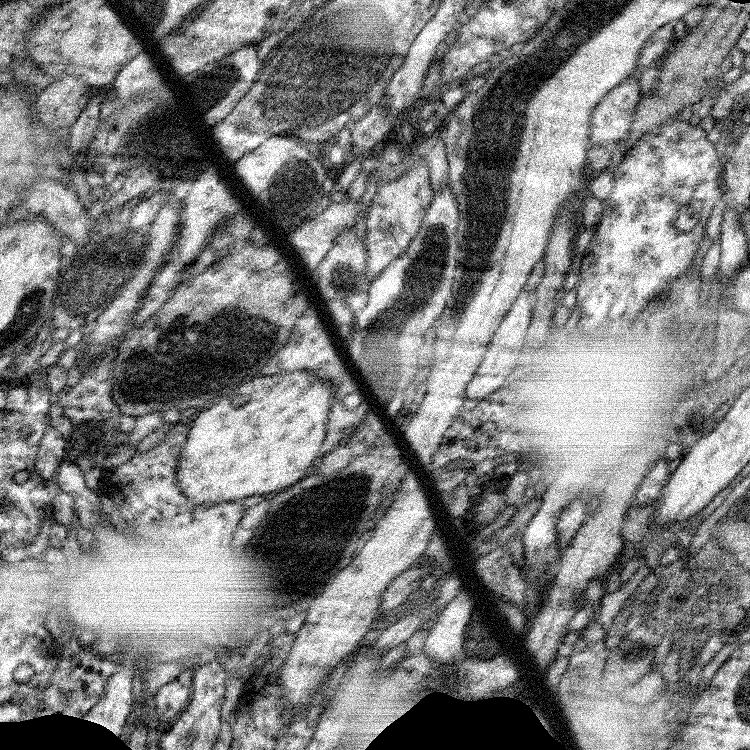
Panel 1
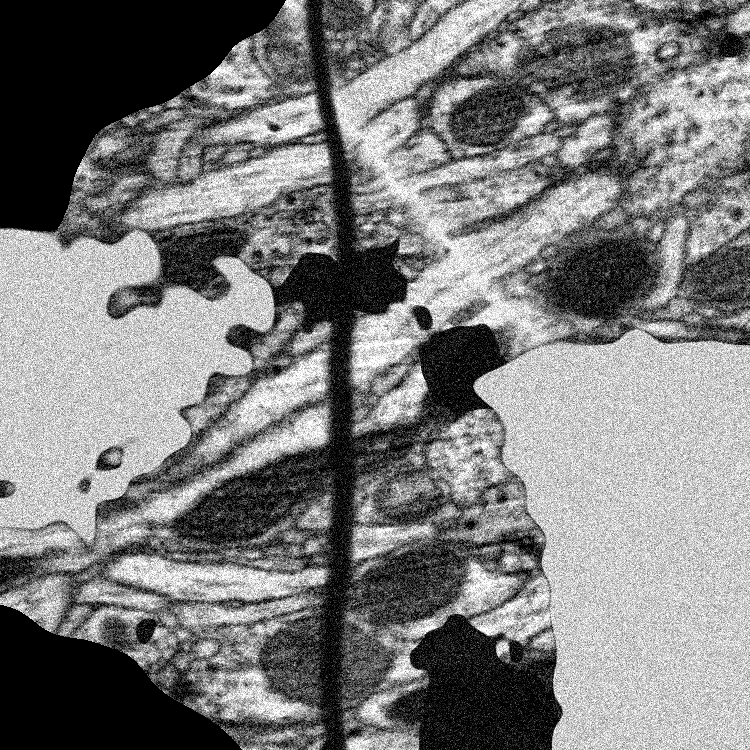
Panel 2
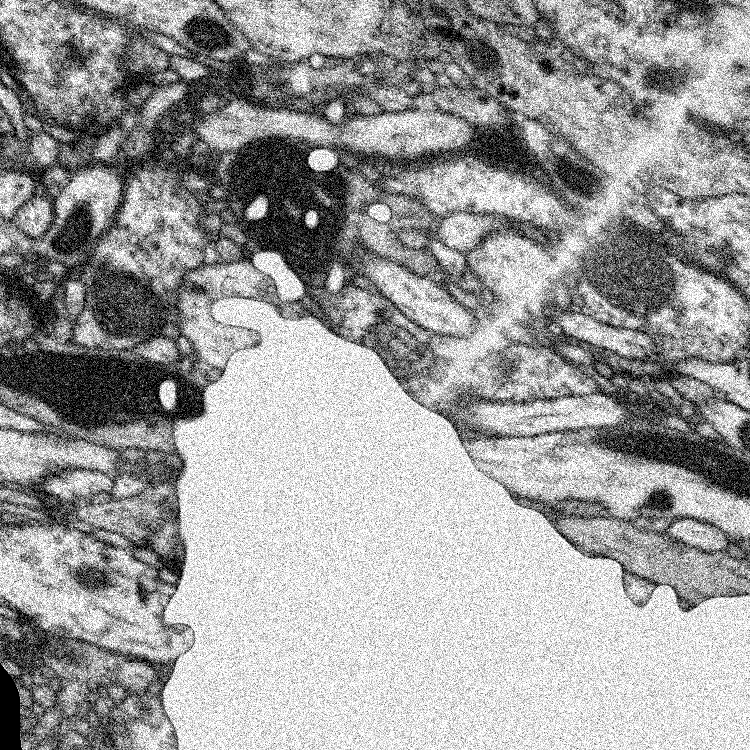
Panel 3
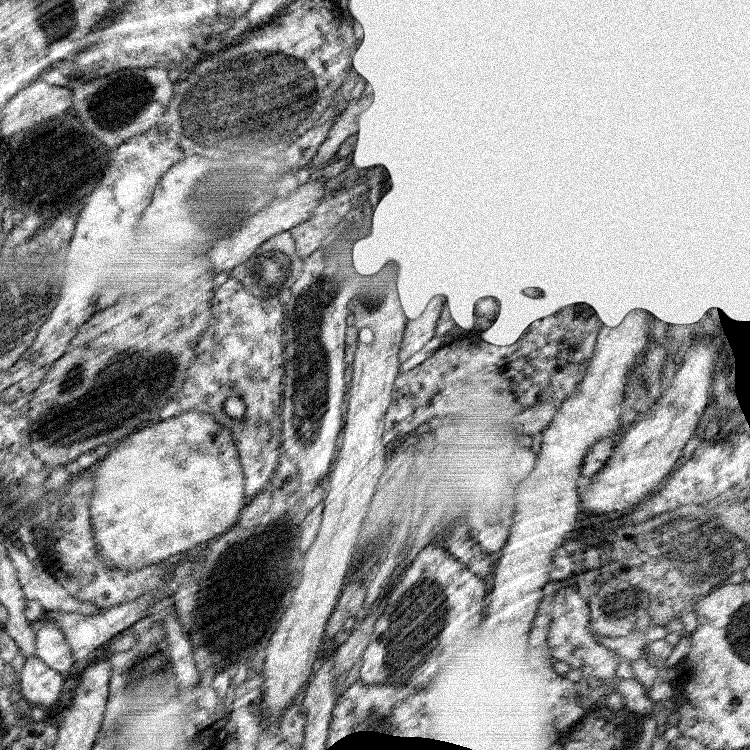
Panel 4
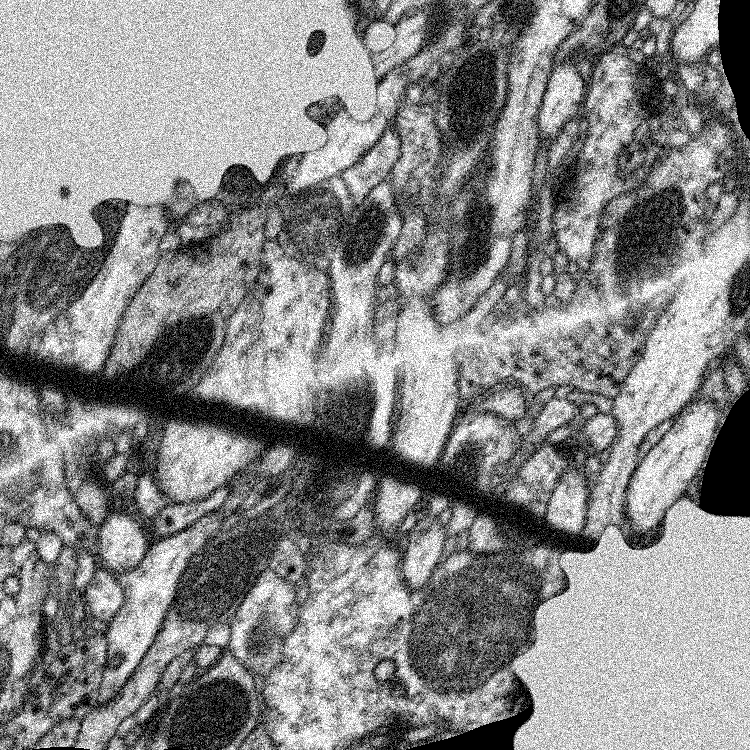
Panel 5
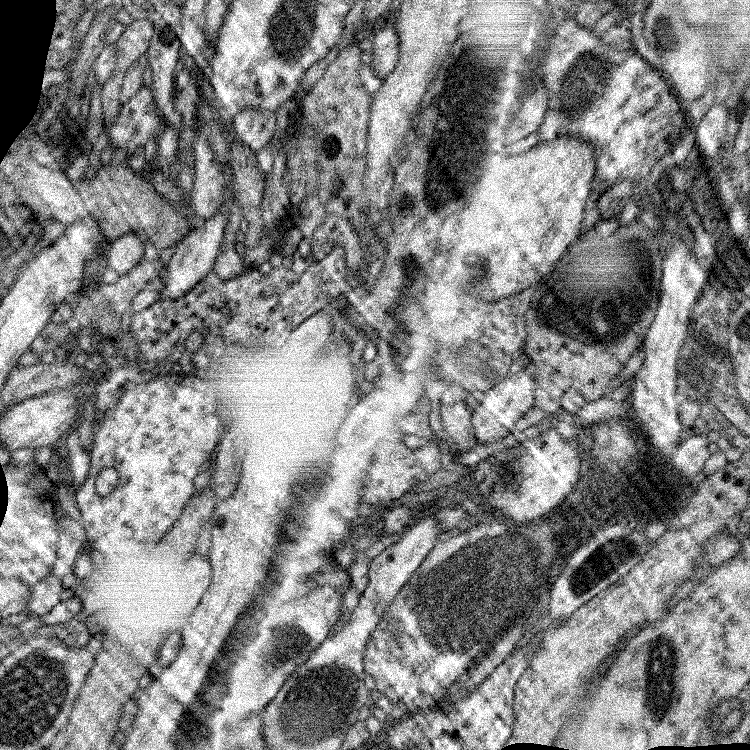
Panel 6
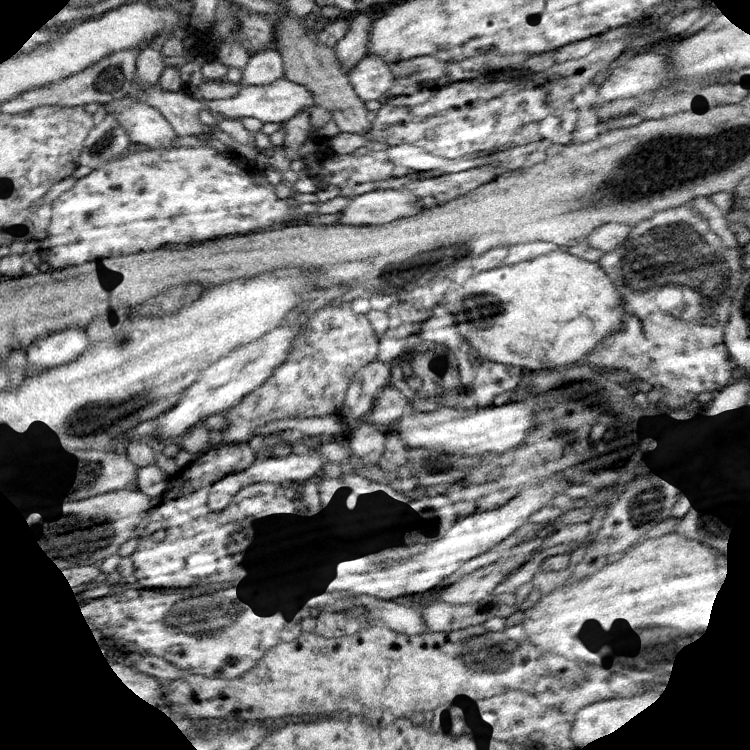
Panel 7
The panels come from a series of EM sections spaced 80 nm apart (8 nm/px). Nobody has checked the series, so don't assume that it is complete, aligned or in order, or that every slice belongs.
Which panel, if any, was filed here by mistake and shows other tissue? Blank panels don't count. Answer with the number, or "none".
none

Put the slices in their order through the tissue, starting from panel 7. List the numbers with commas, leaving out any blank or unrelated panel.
7, 3, 6, 1, 4, 2, 5

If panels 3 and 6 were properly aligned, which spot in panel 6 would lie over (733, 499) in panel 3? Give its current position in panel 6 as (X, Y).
(221, 627)

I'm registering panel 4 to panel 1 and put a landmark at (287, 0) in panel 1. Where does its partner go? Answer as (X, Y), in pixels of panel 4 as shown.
(197, 28)

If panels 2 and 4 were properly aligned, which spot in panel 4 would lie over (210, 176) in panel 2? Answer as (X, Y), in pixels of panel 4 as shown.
(651, 355)

